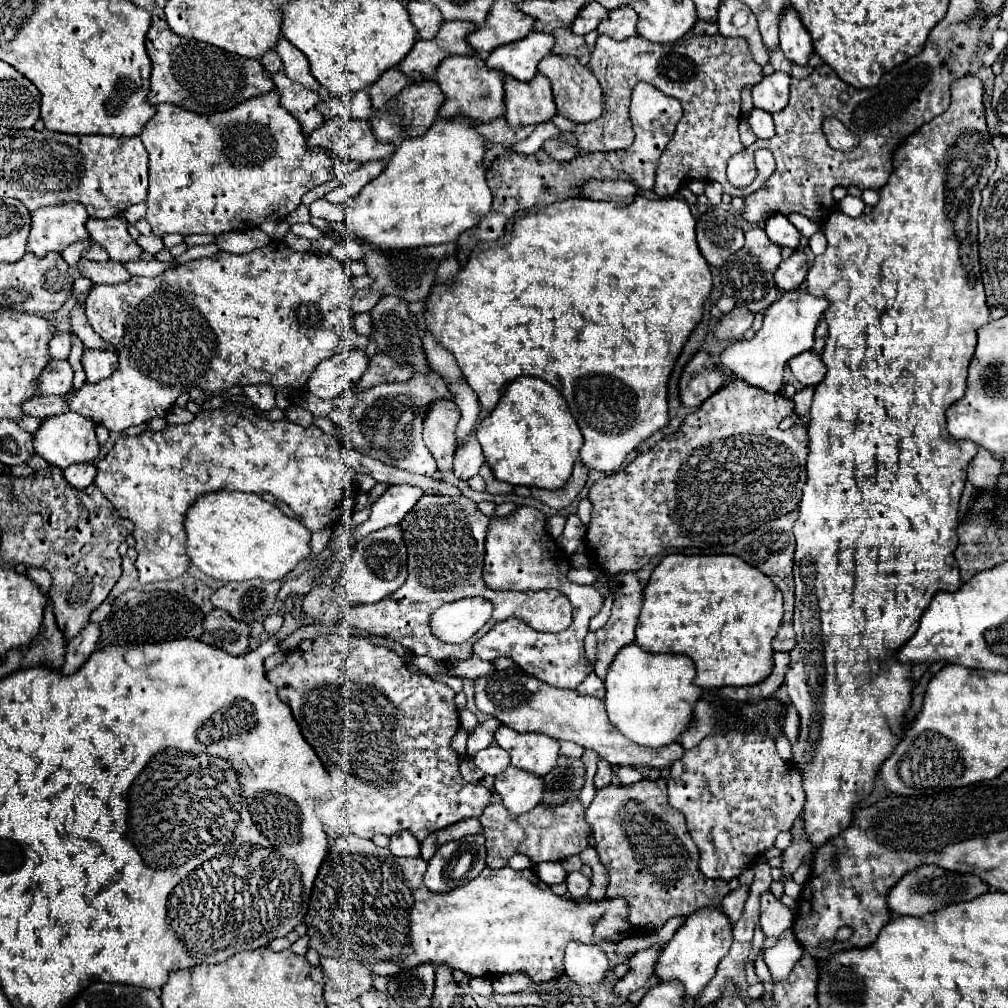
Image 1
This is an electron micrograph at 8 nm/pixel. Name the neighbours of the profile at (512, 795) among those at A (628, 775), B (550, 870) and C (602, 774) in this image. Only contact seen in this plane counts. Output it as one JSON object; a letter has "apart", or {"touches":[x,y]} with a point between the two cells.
{"A":"apart","B":"apart","C":"apart"}

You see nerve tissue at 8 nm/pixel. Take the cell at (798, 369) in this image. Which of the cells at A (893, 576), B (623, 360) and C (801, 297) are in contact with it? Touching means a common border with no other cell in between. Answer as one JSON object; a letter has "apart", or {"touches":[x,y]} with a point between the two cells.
{"A":{"touches":[825,371]},"B":"apart","C":{"touches":[798,354]}}

